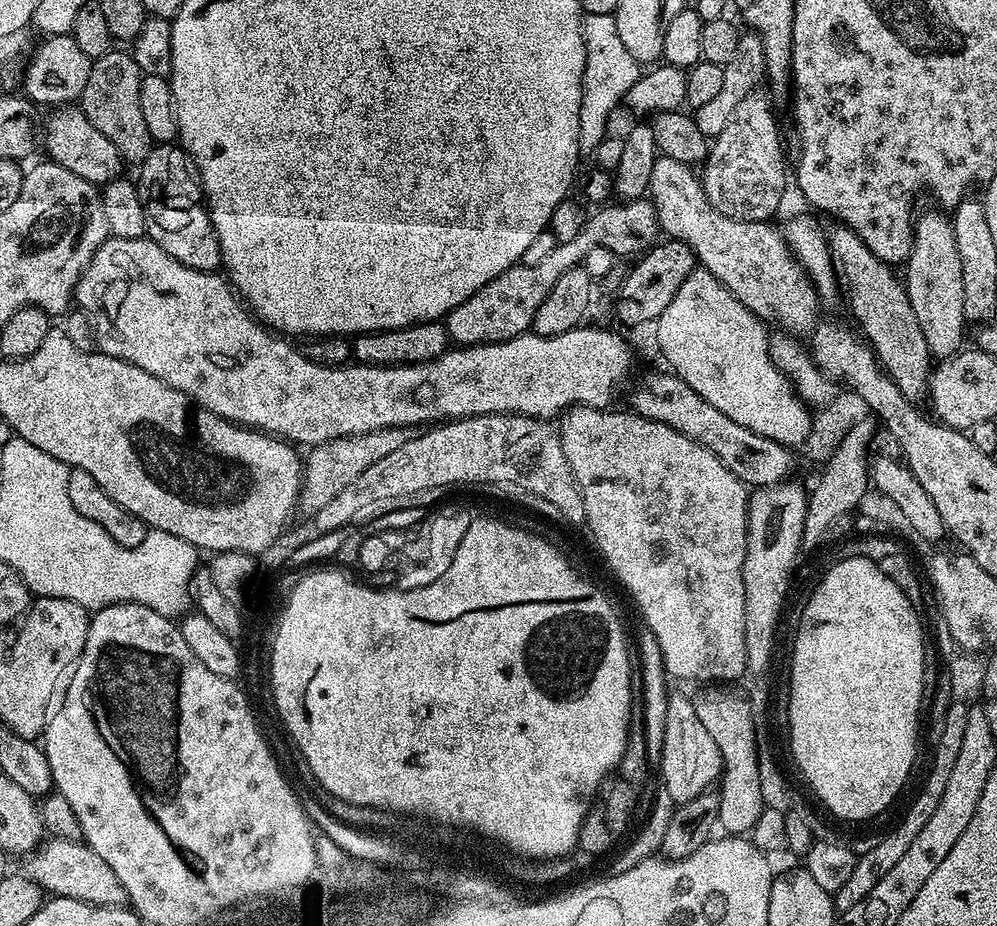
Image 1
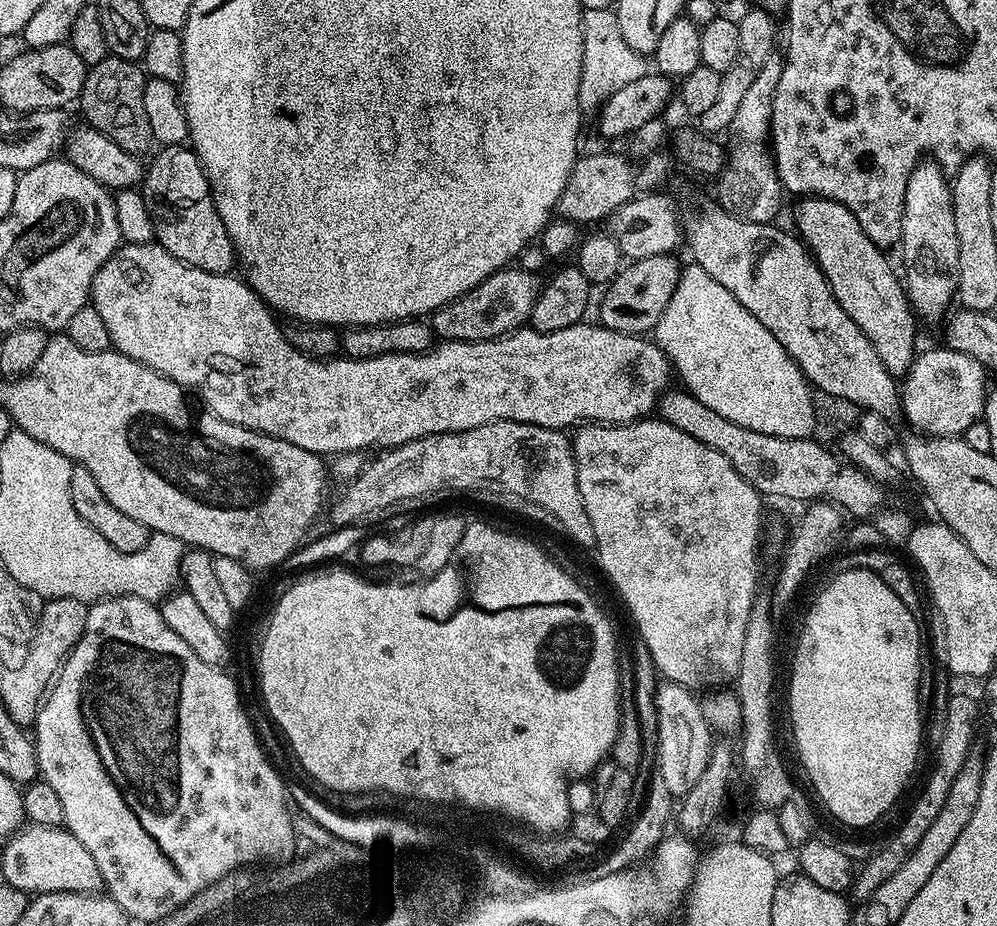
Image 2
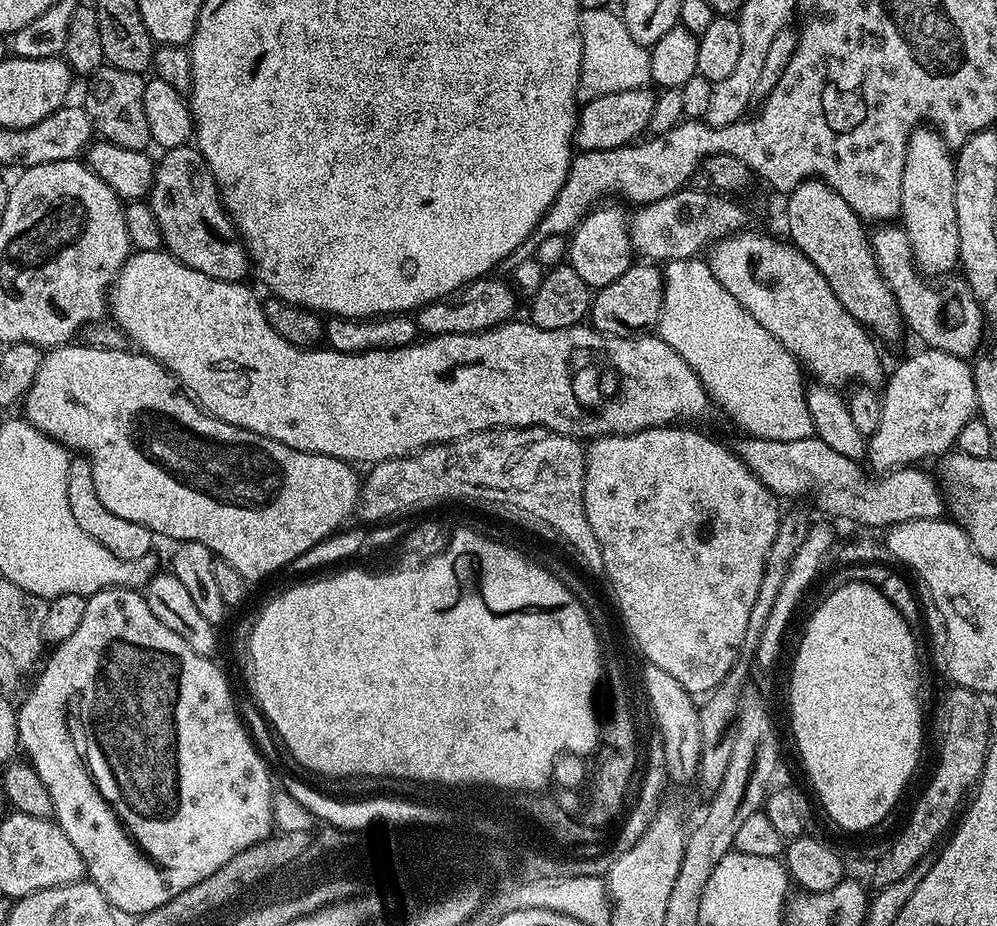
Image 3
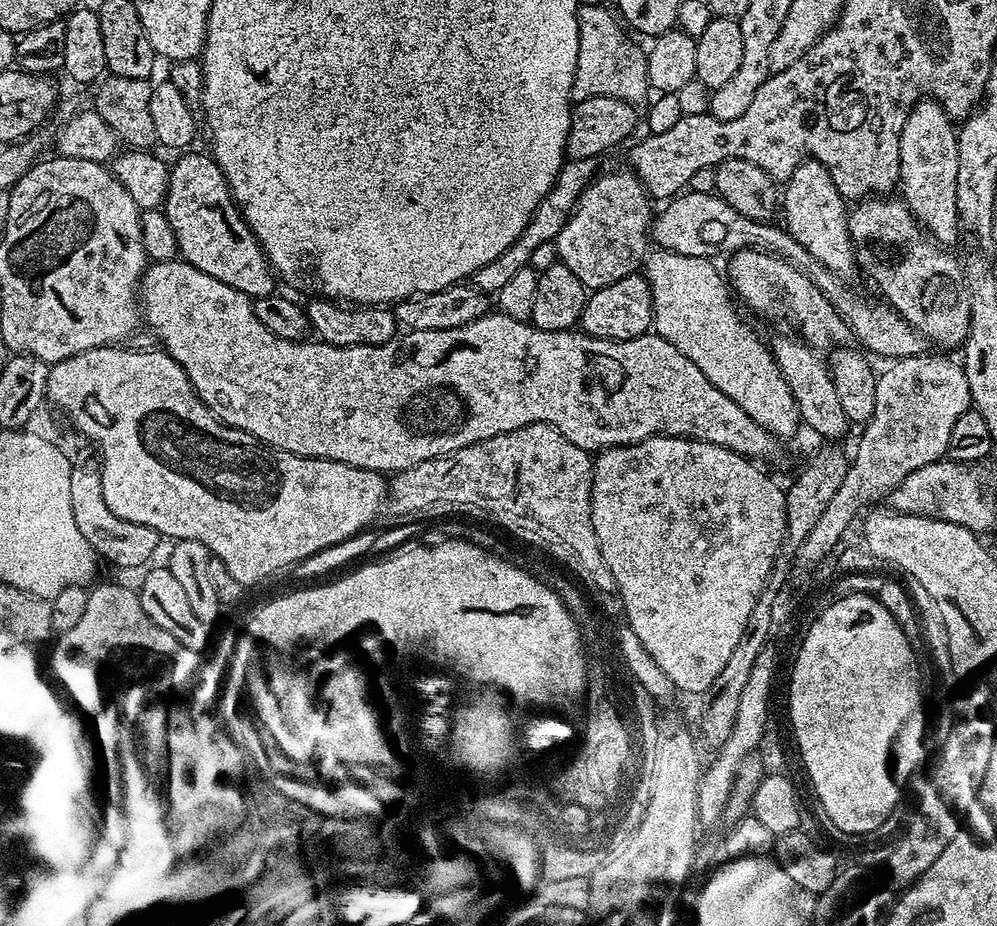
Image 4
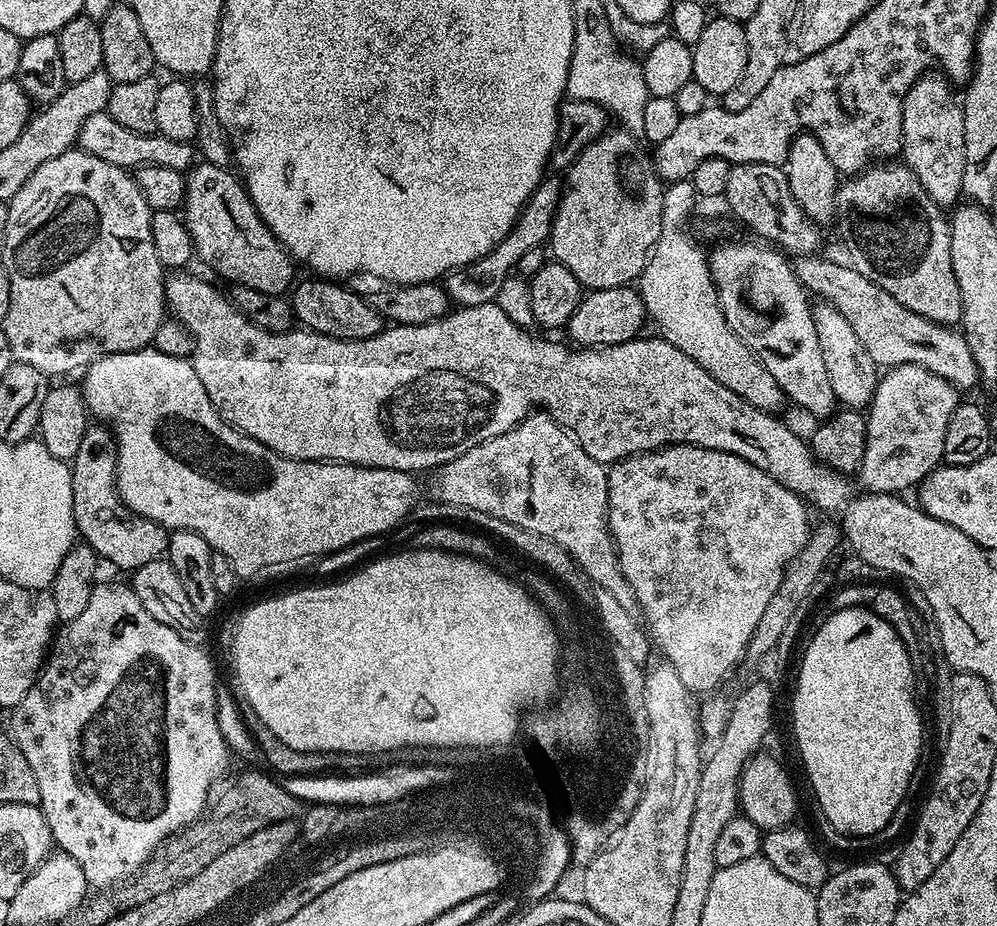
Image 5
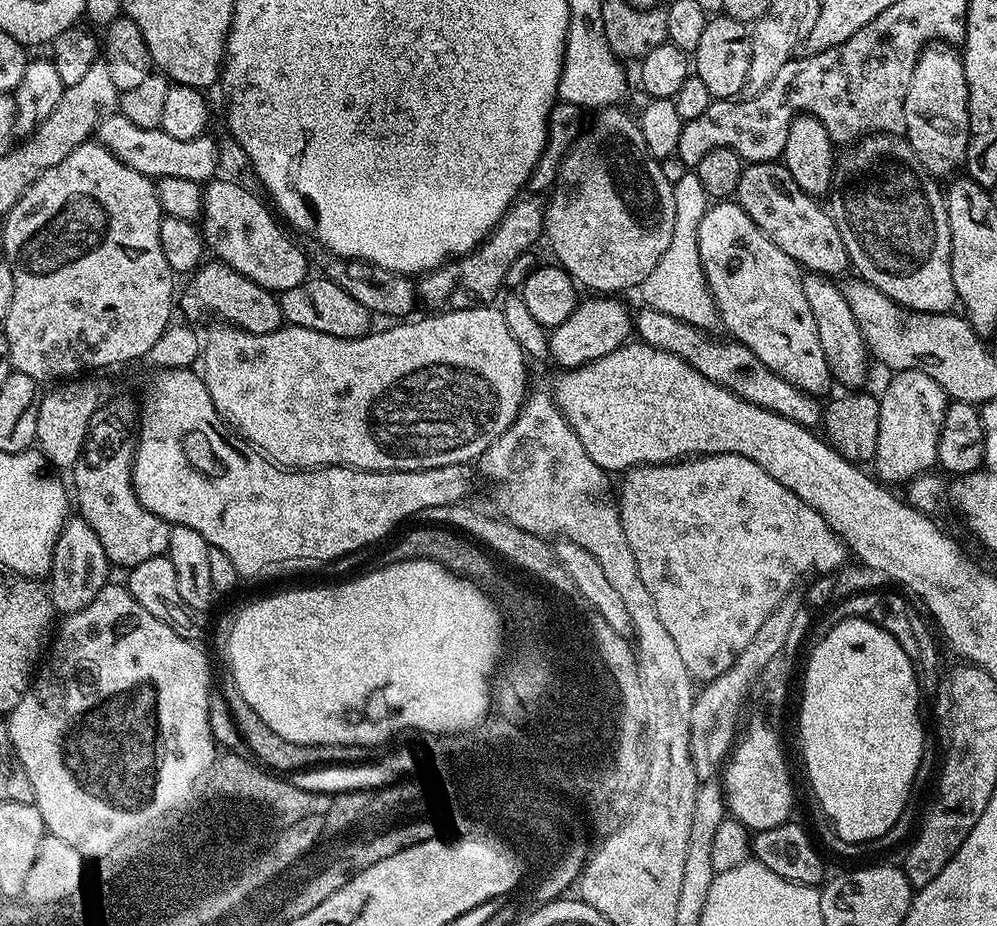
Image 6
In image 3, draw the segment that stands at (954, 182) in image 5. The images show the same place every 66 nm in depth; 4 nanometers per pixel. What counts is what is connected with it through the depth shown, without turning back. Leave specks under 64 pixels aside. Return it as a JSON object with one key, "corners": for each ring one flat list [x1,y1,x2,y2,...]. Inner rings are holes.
{"corners":[[935,127,914,129,906,146,899,219,904,233,910,238,916,267,929,278,947,277,960,262,958,222,954,218,955,173,953,149,949,148]]}

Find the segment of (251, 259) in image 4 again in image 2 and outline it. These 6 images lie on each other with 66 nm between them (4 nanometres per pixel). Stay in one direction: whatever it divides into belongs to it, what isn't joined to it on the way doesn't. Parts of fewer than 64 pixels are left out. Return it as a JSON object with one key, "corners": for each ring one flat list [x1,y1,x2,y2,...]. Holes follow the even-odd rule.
{"corners":[[164,146,147,165,142,181,146,210,154,222,155,243,161,244,174,258,198,270,228,274,237,263,226,226,218,218,204,173,196,153,188,146]]}

